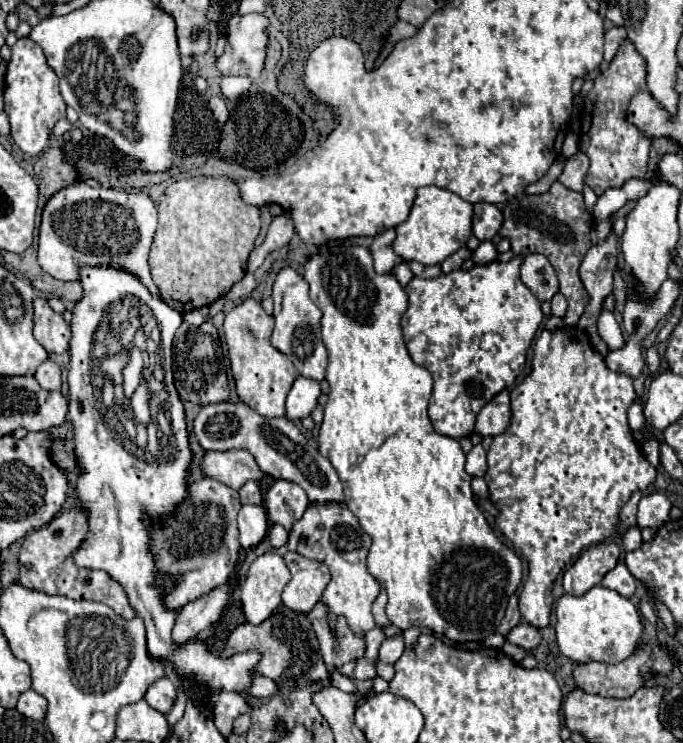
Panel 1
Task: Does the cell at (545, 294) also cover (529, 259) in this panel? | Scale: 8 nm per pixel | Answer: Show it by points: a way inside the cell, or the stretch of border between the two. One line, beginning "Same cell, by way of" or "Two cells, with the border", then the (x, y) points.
Same cell, by way of (534, 280)

